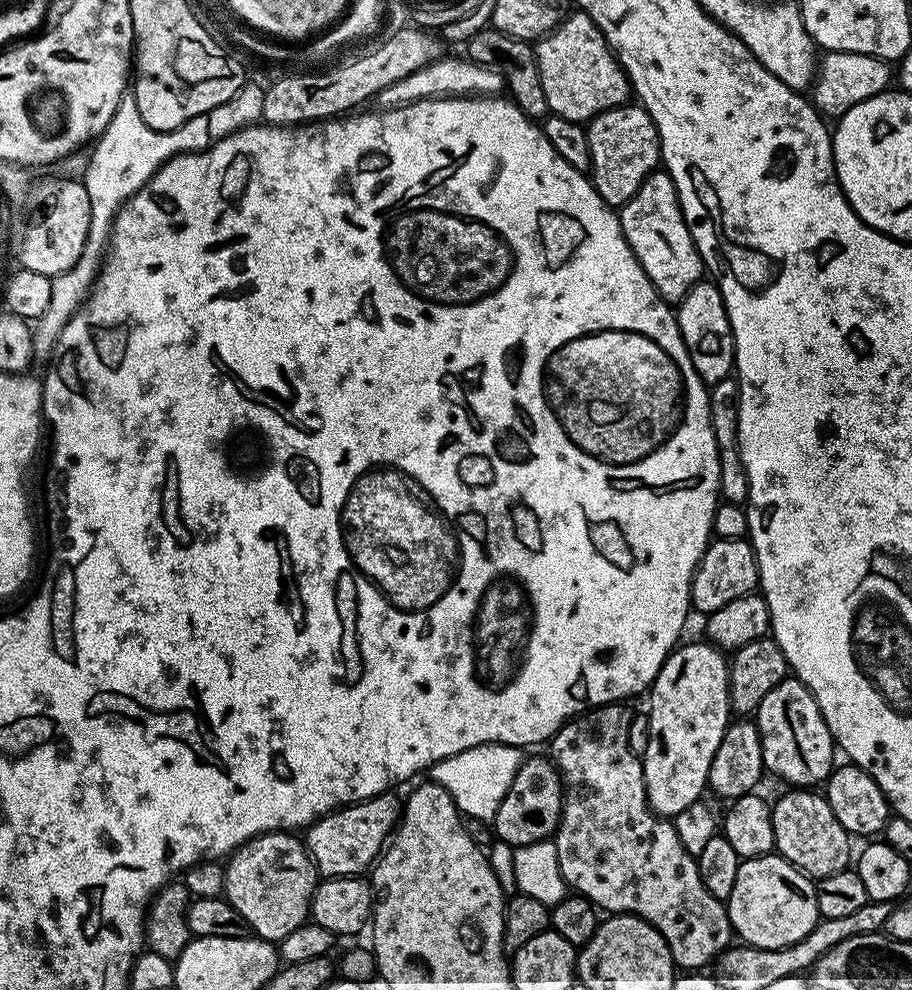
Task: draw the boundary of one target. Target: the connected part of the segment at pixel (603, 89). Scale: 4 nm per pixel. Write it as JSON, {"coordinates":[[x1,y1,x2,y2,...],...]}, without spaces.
{"coordinates":[[572,10,552,32,534,44,542,90,546,90,549,113,584,124,630,100,628,74,604,40,602,30,579,10]]}

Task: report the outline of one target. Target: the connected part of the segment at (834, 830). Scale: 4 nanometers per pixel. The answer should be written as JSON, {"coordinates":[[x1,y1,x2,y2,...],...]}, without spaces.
{"coordinates":[[788,790,771,805,774,822,775,851,789,860,799,872,819,882,830,874,845,871,853,863,853,841,848,831,834,818,834,810,830,810,827,799,816,790]]}

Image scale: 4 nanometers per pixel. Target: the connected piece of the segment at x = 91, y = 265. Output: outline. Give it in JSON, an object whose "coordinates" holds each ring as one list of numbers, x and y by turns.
{"coordinates":[[126,94,122,102,118,102,118,110,114,118,106,126,106,130,96,137,91,145,92,157,88,160,88,169,82,175,82,183,86,195,90,197,90,230,86,238,86,246,82,246,82,254,78,254,78,262,70,270,51,277,50,304,34,320,32,328,33,350,37,357,53,355,56,344,60,340,66,322,88,299,92,286,104,266,104,257,108,255,108,242,112,239,112,224,120,213,124,203,142,186,150,182,152,175,164,165,171,156,179,156,190,152,203,152,213,143,212,124,208,116,195,116,182,126,169,132,156,132,146,126,142,114,138,114,138,102,135,95]]}

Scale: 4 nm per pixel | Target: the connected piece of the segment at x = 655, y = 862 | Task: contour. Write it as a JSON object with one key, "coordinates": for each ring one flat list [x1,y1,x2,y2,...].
{"coordinates":[[624,702,614,704,602,704,599,708,590,708,578,716,572,717,567,724,563,724,556,735,550,741,552,753,550,759,560,771,560,779,564,782,564,805,560,811,560,824,554,833,554,843,558,850,558,866,562,870,562,878,565,885,573,893,585,896,591,904,595,904,597,909,608,914,627,914,630,916,640,916,648,924,653,924,662,934,662,938,668,943,668,949,672,955,672,963,680,970,704,970,713,963,714,957,721,956,724,951,733,943,734,933,732,923,728,917,728,910,723,900,716,900,710,890,702,882,702,874,696,865,696,857,691,856,682,846,682,838,678,838,678,830,675,823,667,816,657,816,654,809,648,805,648,795,644,785,644,766,641,757,630,750,628,735,630,734,630,722,632,721,633,709,628,709,629,705]]}

